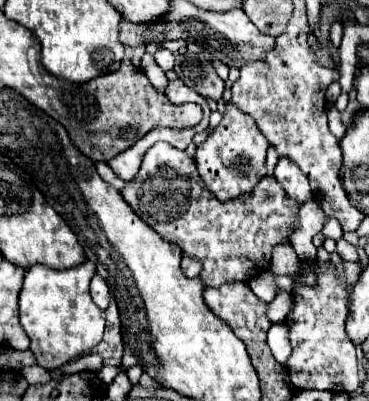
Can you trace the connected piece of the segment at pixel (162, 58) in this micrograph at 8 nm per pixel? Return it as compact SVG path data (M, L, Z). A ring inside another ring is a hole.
M159 48L157 54L155 54L155 60L157 60L157 64L161 66L163 72L173 70L173 54L167 48Z

